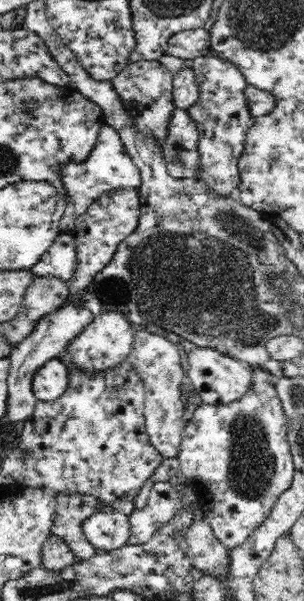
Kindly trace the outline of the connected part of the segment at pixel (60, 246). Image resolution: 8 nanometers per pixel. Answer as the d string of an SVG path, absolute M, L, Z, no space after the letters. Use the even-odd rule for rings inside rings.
M62 232L54 245L44 253L31 270L35 275L55 274L66 281L72 277L72 271L76 267L76 247L70 233Z

